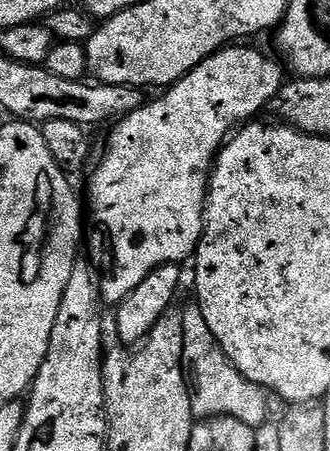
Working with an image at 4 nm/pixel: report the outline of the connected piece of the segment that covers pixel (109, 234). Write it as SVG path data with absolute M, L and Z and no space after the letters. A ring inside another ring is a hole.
M249 45L222 47L220 51L216 51L214 55L202 61L190 75L183 76L179 82L174 83L172 87L168 88L162 94L165 95L162 99L157 99L154 103L146 102L140 110L133 111L129 115L124 116L116 124L118 127L110 133L109 144L105 147L105 156L102 157L101 164L98 165L97 172L94 173L93 180L89 183L89 203L87 199L87 247L89 243L89 252L87 252L87 255L94 268L100 269L102 267L105 270L105 276L103 274L100 276L99 286L102 300L106 304L121 304L127 296L135 293L135 289L139 289L139 285L143 285L143 281L147 281L147 277L151 272L162 267L164 263L181 265L184 264L184 259L192 260L196 256L197 248L201 245L201 236L205 233L205 213L209 198L209 180L213 173L213 165L216 163L218 155L221 154L222 147L225 146L234 128L244 124L246 121L252 120L254 117L260 116L257 114L272 99L274 102L280 96L281 89L287 82L286 72L276 58L273 60L271 56L264 55L257 47L245 46Z

